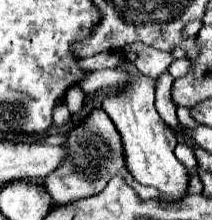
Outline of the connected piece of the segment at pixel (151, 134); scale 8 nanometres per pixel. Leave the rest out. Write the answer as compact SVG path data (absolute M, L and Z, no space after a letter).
M115 48L105 54L119 56L121 64L115 70L125 72L129 76L129 82L125 82L115 92L107 94L103 100L105 112L111 116L111 120L115 122L123 138L125 162L129 172L135 176L137 182L161 190L165 200L181 200L187 192L189 176L187 176L187 168L173 154L173 148L177 144L175 130L171 130L155 110L155 78L147 78L145 74L141 74L135 68L135 64L127 58L125 48Z

